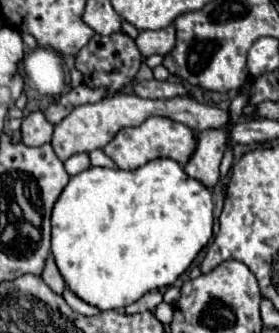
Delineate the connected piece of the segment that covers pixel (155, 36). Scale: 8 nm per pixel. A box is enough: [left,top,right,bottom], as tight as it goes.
[135,26,175,58]

